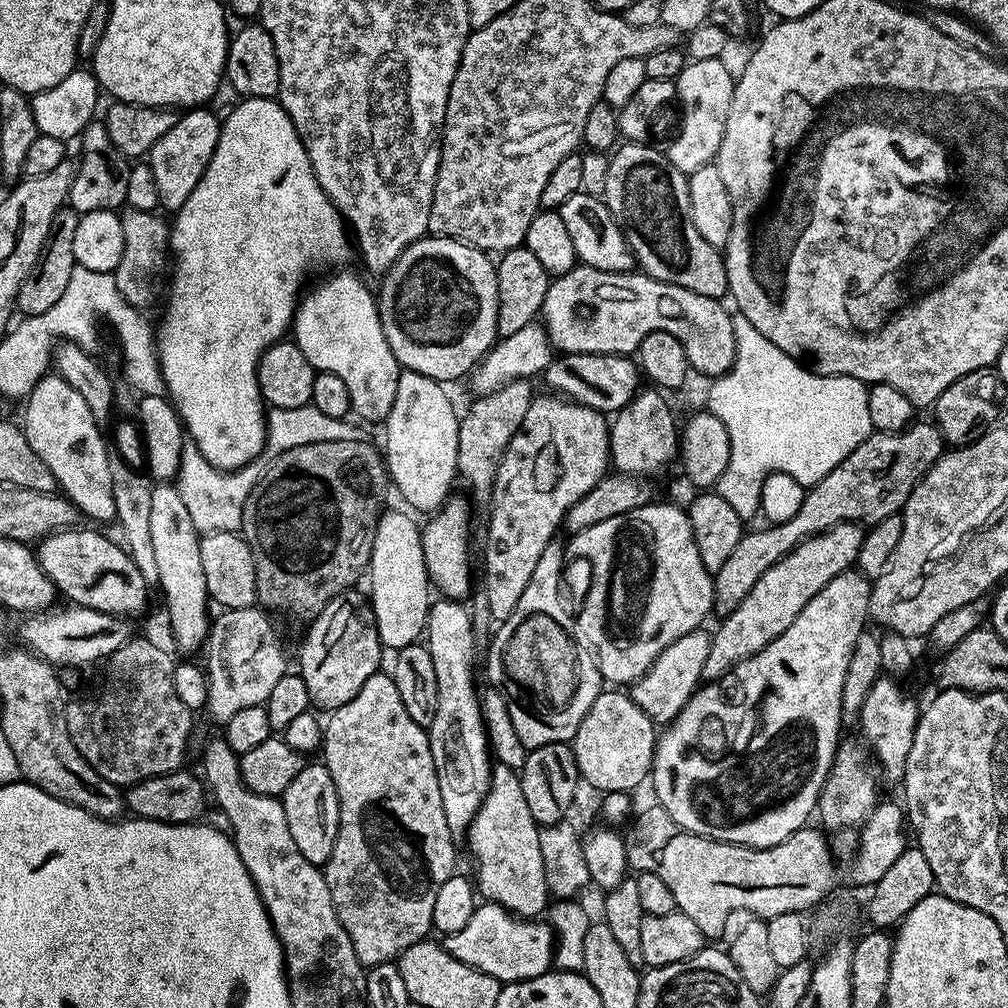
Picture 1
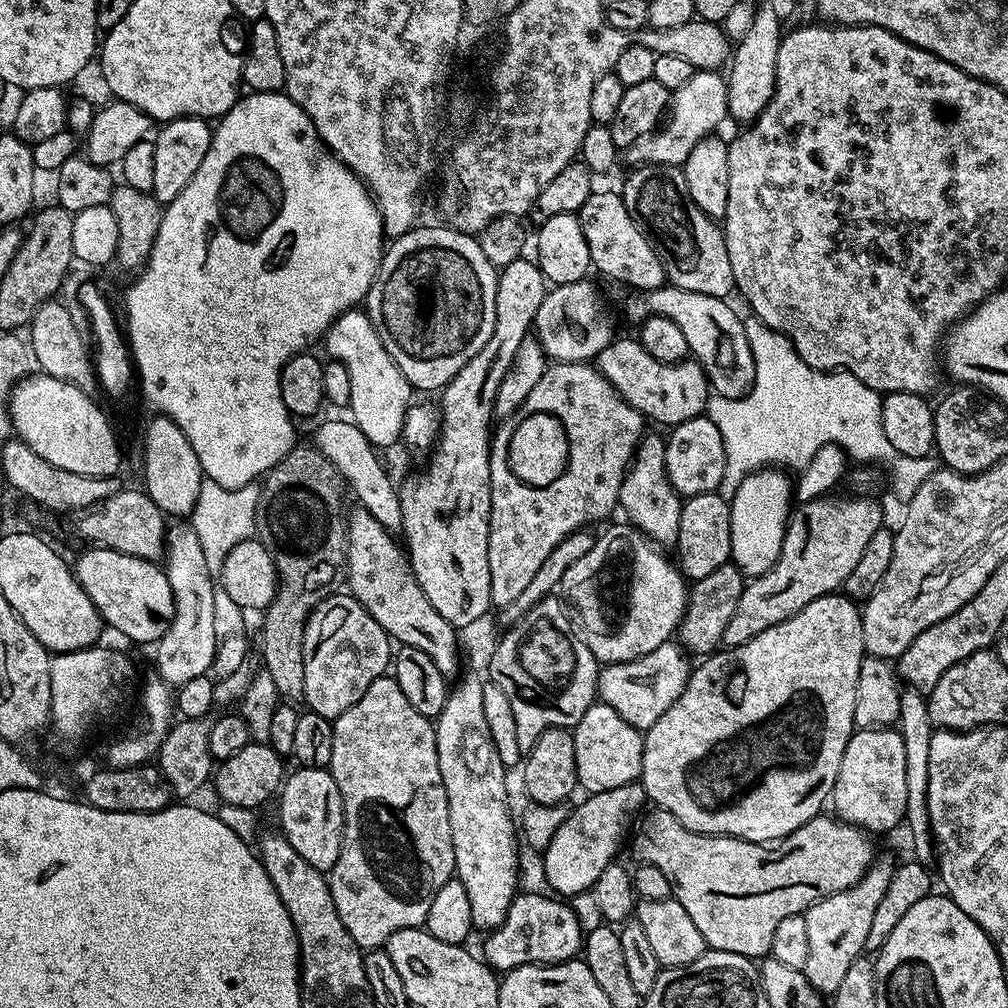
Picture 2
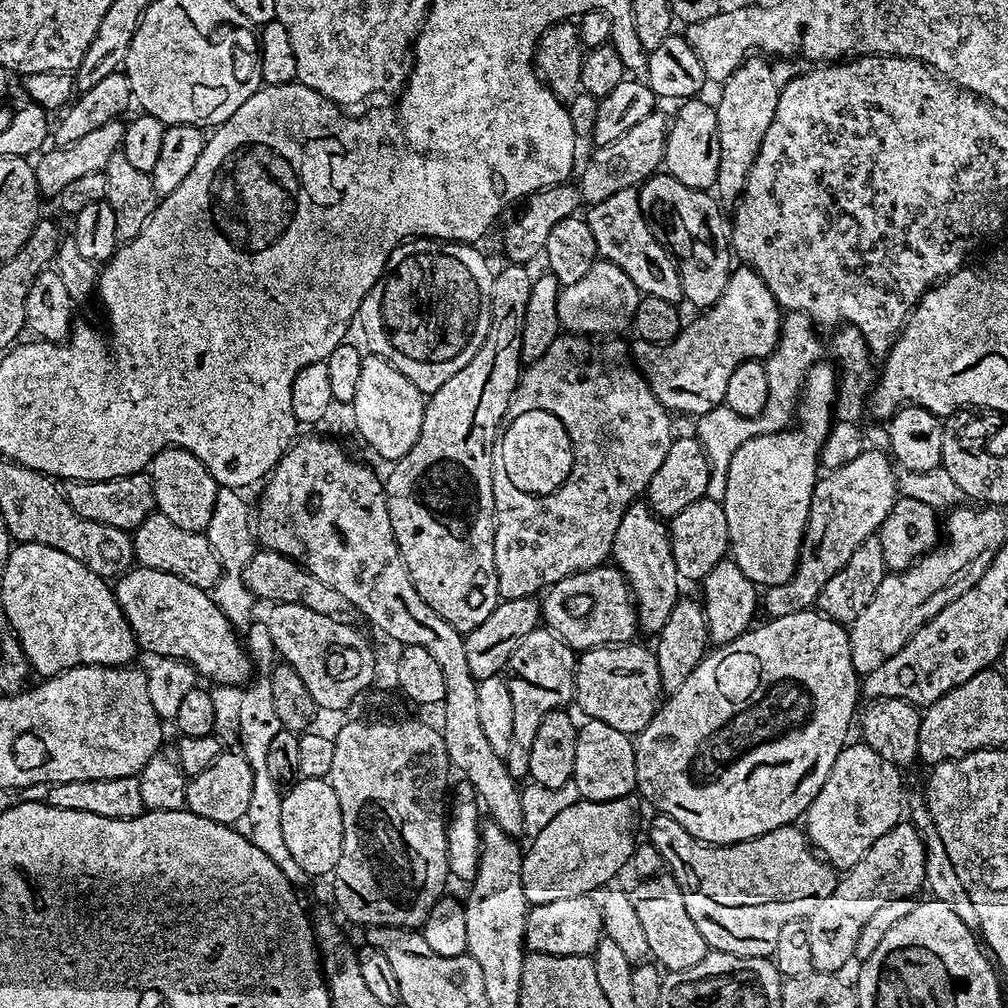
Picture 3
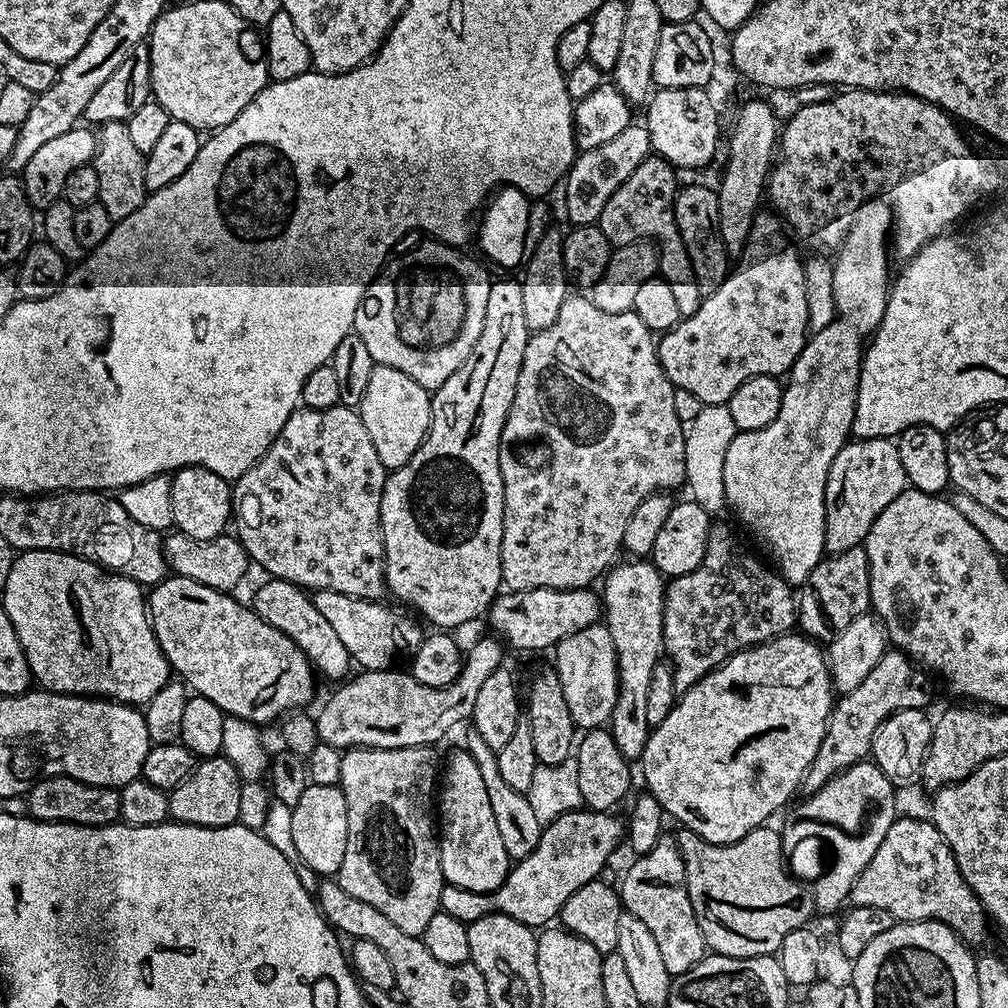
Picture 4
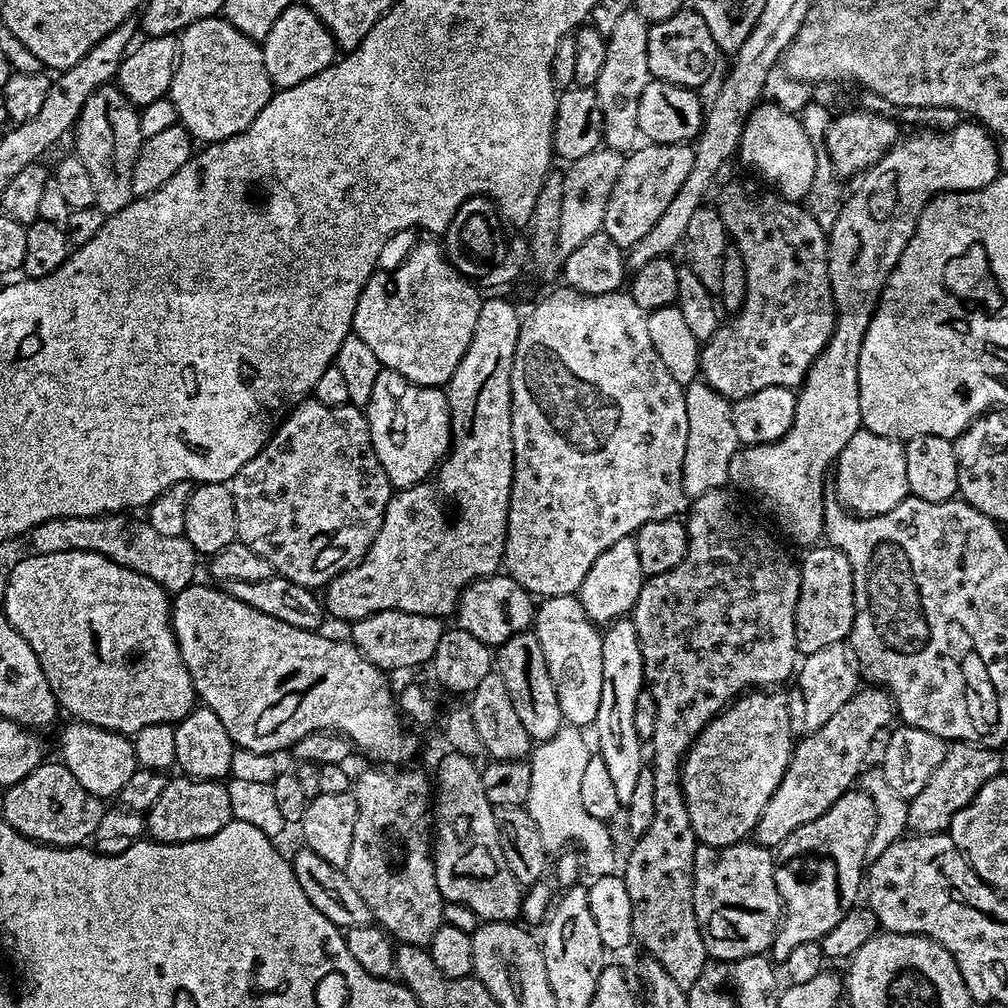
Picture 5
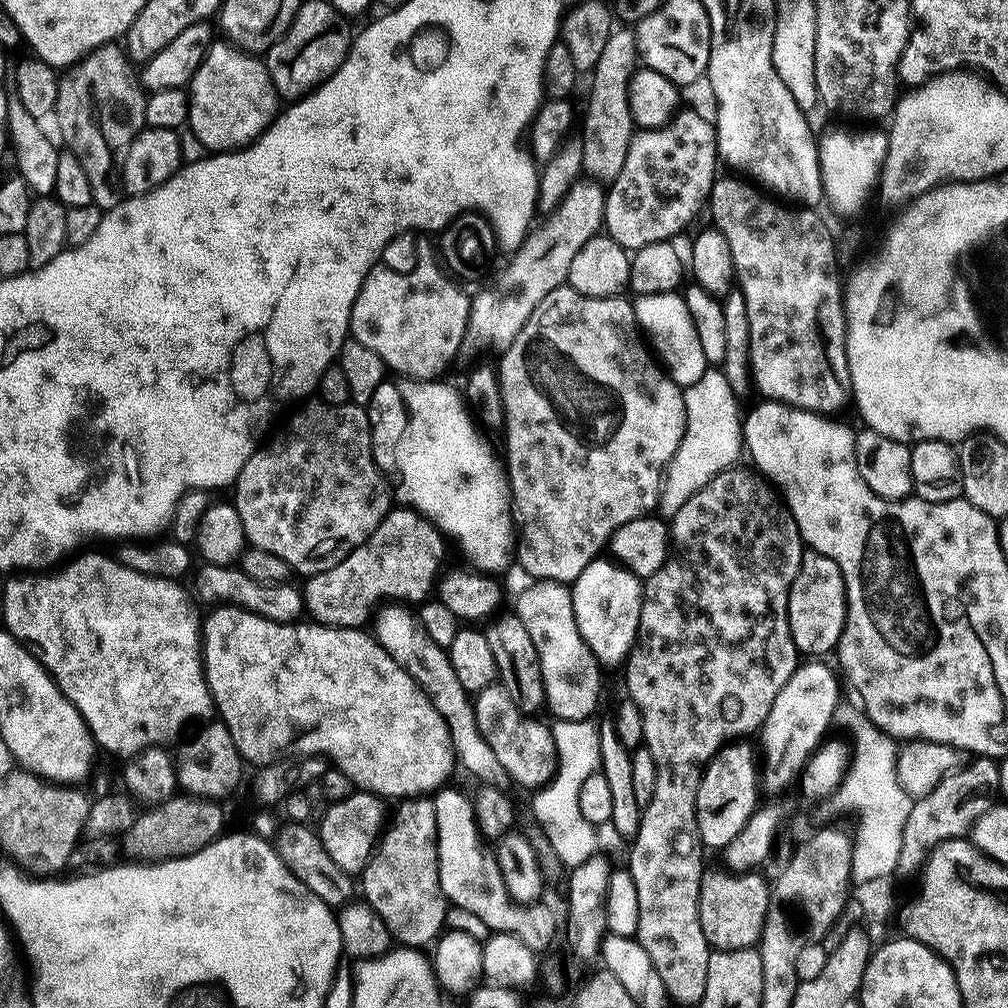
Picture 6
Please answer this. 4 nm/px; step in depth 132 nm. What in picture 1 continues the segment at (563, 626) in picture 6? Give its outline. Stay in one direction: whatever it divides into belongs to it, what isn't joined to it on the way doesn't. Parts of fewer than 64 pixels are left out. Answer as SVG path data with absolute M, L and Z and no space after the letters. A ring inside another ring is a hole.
M697 630L678 638L678 642L670 642L656 661L630 685L632 700L639 706L652 723L657 726L667 726L676 719L686 706L688 699L697 692L702 684L702 666L706 666L706 654L710 654L711 635L704 630Z

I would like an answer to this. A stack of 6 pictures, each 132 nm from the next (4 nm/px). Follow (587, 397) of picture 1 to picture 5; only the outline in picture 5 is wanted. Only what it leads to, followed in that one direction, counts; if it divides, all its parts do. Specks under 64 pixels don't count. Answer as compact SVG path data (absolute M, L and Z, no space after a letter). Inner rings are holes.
M740 180L721 190L718 203L724 229L744 259L746 298L739 312L729 319L732 321L721 323L715 334L703 341L699 349L699 375L703 383L732 402L758 390L766 390L766 386L799 389L810 366L830 342L836 325L836 303L828 273L826 229L803 203L785 200L775 191L764 188L759 188L752 180Z

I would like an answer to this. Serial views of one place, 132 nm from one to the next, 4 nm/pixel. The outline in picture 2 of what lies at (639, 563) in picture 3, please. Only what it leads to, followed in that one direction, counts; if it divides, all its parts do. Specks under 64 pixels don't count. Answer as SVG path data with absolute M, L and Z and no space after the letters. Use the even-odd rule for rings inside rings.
M646 434L641 440L620 487L619 511L625 512L627 523L637 528L657 546L675 545L678 525L682 523L682 497L676 493L666 474L666 440L663 435Z

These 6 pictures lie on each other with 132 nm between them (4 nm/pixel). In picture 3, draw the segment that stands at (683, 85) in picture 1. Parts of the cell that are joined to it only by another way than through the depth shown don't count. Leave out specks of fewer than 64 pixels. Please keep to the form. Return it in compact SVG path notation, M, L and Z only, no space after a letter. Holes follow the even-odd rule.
M663 111L651 112L642 122L637 122L622 138L614 138L614 142L601 144L596 153L579 169L580 199L585 205L591 206L598 202L606 202L610 194L618 194L618 190L636 188L644 183L649 176L657 175L658 169L664 163L664 147L668 137L669 121L664 120Z

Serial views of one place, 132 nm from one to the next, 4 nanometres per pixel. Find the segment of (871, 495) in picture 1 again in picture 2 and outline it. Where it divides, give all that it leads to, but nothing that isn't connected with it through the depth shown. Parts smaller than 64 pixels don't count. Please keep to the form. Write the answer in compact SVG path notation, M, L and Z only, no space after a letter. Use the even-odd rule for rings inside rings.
M729 562L689 587L688 601L678 629L678 643L685 652L696 658L707 658L723 645L726 625L730 618L734 618L734 609L738 606L738 598L742 598L745 583L744 573Z

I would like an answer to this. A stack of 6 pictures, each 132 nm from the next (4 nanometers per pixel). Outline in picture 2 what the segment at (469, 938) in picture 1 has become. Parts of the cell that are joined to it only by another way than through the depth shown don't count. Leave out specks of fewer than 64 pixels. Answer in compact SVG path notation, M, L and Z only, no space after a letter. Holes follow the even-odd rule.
M521 891L512 899L502 926L493 928L483 937L482 956L489 968L503 974L527 964L563 964L581 955L586 933L580 928L571 903L548 896Z

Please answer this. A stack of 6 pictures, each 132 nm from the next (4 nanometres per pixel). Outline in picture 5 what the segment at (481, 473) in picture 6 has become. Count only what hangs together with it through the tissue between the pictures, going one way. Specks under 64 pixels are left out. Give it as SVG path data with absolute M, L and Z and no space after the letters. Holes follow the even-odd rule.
M381 367L366 415L374 454L378 454L378 462L382 462L382 470L386 470L393 489L423 483L431 468L433 471L450 451L452 422L447 397L439 387L422 388L410 384L402 374Z

